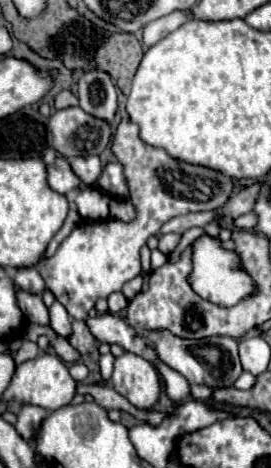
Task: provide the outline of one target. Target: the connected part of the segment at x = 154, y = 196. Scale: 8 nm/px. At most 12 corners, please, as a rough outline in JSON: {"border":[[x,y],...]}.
{"border":[[147,146],[113,152],[135,220],[81,220],[35,266],[75,320],[141,272],[167,220],[217,210],[235,182]]}

